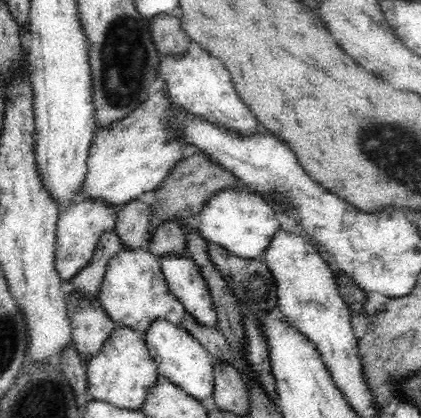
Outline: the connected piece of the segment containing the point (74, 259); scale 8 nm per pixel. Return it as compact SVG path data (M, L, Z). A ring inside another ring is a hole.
M82 198L59 212L55 231L55 269L62 282L70 282L91 261L99 236L115 226L117 210L117 207L111 208L103 202Z

